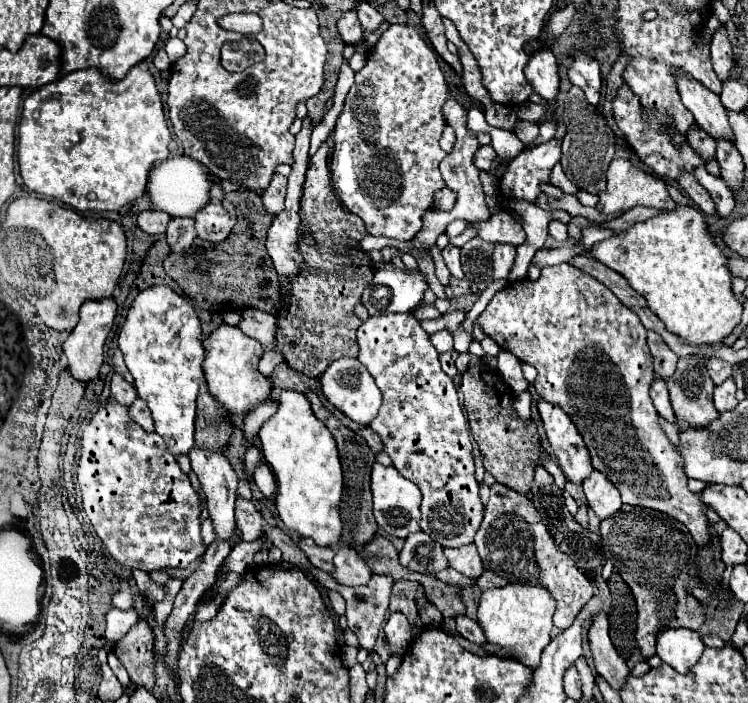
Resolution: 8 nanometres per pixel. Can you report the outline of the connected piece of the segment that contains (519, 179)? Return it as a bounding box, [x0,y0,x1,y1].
[500,124,564,204]

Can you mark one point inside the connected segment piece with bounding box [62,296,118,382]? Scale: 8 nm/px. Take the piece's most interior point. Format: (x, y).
(84, 348)

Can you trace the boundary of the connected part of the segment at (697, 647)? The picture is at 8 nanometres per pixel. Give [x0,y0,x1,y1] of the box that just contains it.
[656,628,704,674]

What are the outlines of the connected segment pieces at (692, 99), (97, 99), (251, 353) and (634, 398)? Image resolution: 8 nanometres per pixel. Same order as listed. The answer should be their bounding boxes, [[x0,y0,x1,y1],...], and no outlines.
[[676,70,732,138],[18,66,172,212],[204,326,272,414],[478,264,708,544]]

